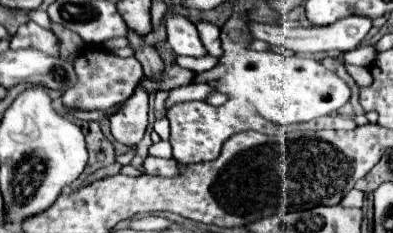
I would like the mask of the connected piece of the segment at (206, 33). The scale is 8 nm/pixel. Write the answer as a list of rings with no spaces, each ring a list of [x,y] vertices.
[[[198,21],[196,29],[200,33],[200,39],[202,39],[204,47],[210,49],[212,55],[216,55],[216,49],[220,49],[220,39],[218,39],[220,29],[214,23],[210,23],[210,21]]]

